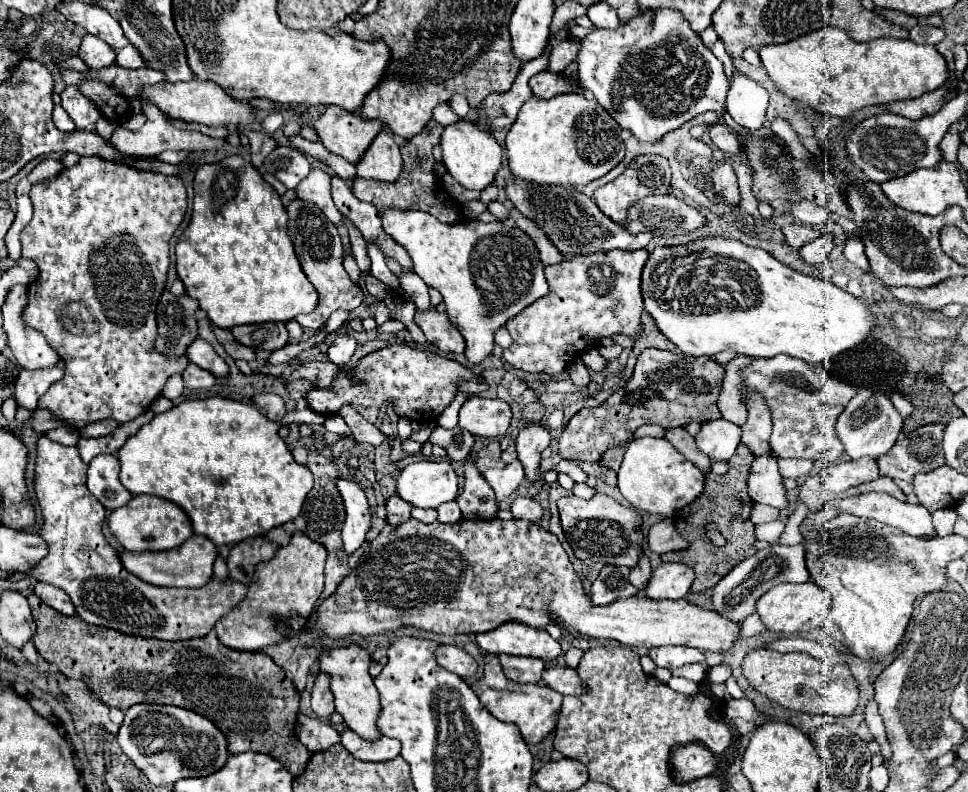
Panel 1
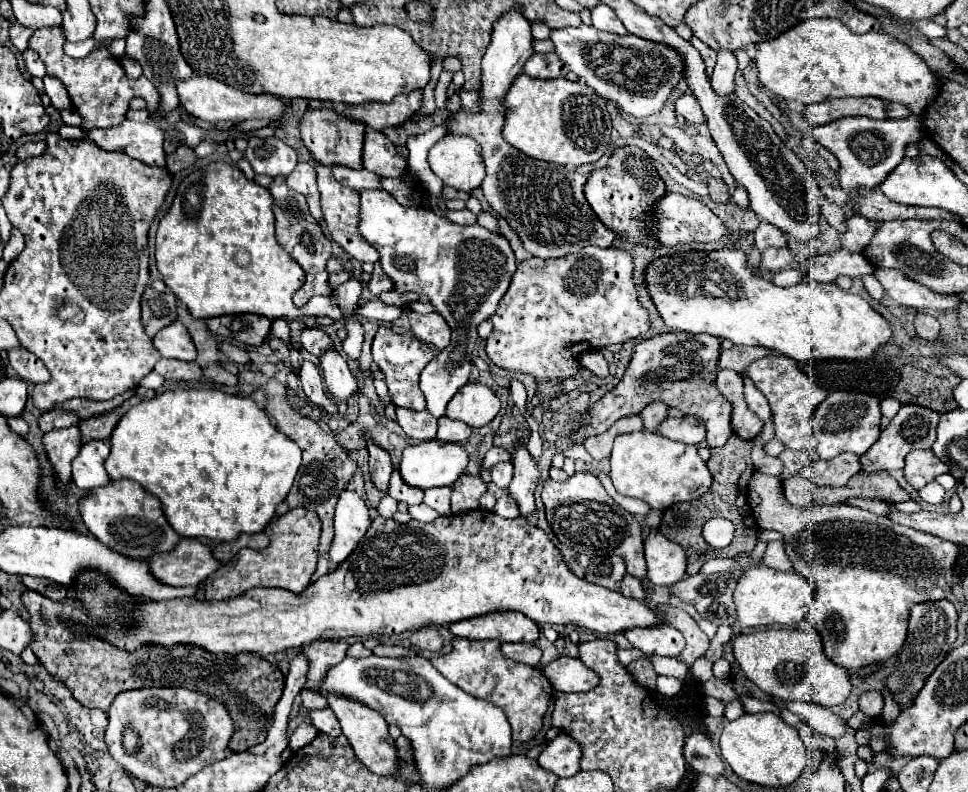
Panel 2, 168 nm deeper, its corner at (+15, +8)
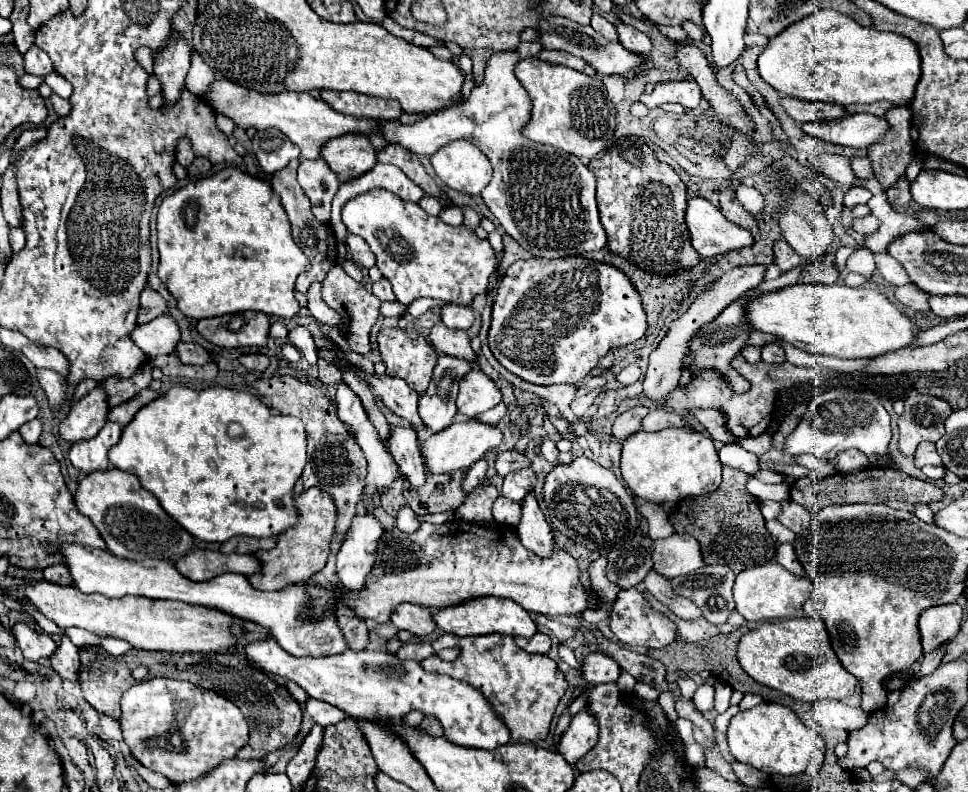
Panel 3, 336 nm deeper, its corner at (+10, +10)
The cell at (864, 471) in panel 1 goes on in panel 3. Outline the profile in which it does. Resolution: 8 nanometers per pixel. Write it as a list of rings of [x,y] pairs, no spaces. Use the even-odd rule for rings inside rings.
[[[844,450],[836,456],[838,472],[858,472],[868,466],[868,456],[858,450]]]

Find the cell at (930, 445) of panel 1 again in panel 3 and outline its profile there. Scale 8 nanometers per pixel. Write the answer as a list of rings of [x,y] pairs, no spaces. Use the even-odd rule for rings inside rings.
[[[914,394],[904,400],[906,410],[900,416],[900,452],[912,456],[916,446],[924,440],[936,442],[944,434],[946,416],[952,412],[950,404],[942,398],[928,394]]]

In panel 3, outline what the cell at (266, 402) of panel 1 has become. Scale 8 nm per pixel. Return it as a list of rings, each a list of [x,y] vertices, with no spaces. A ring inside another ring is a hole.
[[[178,342],[174,352],[172,352],[178,360],[182,360],[182,364],[204,364],[208,362],[208,352],[194,342]]]

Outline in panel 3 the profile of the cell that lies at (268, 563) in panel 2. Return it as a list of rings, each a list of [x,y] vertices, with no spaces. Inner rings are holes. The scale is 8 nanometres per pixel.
[[[308,488],[300,496],[294,498],[300,510],[298,526],[282,532],[278,536],[278,544],[268,552],[256,552],[258,560],[262,560],[262,570],[248,576],[248,580],[258,590],[276,590],[290,584],[298,584],[302,580],[310,580],[316,572],[320,572],[330,554],[330,540],[336,528],[336,504],[334,500],[322,492],[320,488]]]

